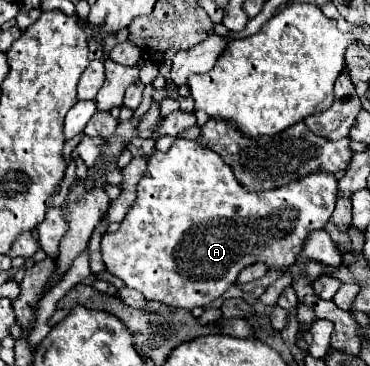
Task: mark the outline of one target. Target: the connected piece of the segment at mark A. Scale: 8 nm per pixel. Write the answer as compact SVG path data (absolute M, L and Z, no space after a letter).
M176 139L174 145L166 151L166 153L160 153L156 151L150 161L148 161L148 171L144 173L144 177L140 179L138 183L138 197L134 201L134 205L130 207L130 211L126 213L124 221L122 221L122 227L114 233L106 233L102 237L102 259L104 259L104 265L106 265L106 271L116 275L118 279L122 279L126 283L126 287L130 289L136 289L140 291L148 301L160 301L160 303L166 303L170 307L180 307L180 309L194 309L194 307L206 307L210 305L212 301L216 301L230 285L234 285L234 281L238 279L240 271L252 263L266 263L270 269L284 269L288 265L294 265L296 263L296 255L300 253L302 249L302 243L308 235L308 231L314 231L314 229L324 229L326 221L332 217L332 211L336 207L336 197L338 197L338 181L334 175L330 175L328 171L316 171L316 173L310 173L298 181L292 181L280 189L272 189L272 191L248 191L244 189L230 165L226 165L214 151L208 151L200 145L196 145L194 141L188 141L188 139Z

